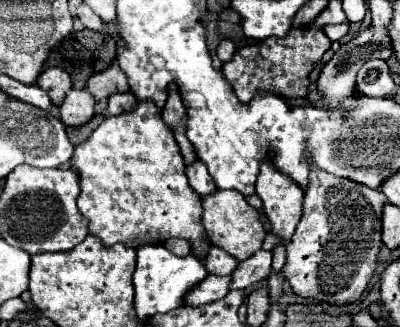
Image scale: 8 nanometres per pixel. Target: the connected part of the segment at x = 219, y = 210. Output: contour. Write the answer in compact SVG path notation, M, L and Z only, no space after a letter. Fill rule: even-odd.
M217 190L215 194L203 196L203 226L209 234L211 244L231 254L237 262L253 256L265 238L265 228L259 220L259 212L245 200L241 192L233 190Z

